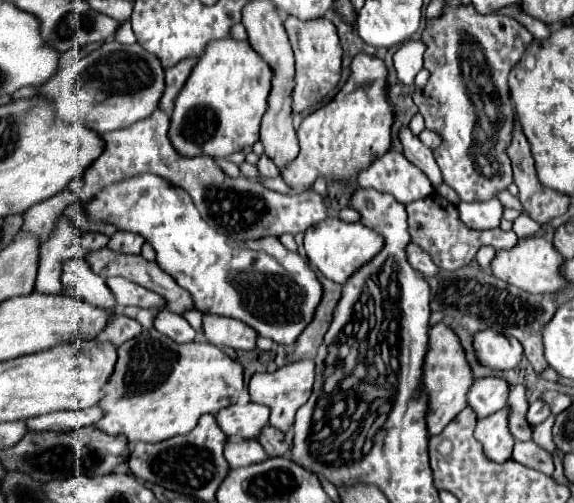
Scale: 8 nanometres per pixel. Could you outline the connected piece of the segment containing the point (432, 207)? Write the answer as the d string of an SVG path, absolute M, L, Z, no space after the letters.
M431 193L425 199L409 203L407 213L409 213L411 241L417 243L423 251L427 251L439 269L455 271L469 265L475 259L475 253L479 251L479 247L483 245L491 245L495 251L511 249L517 245L517 235L513 231L503 231L503 229L477 231L467 227L459 219L459 209L451 205L447 199L443 199L439 193Z

